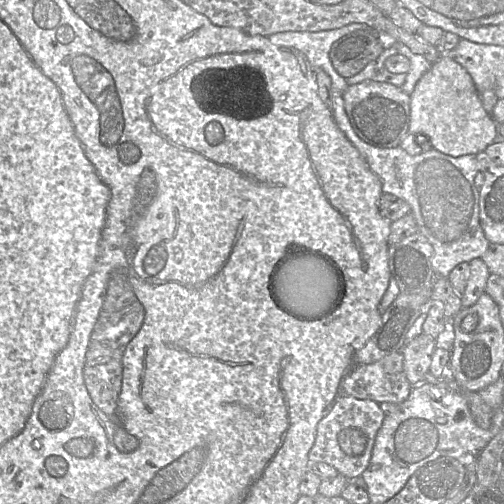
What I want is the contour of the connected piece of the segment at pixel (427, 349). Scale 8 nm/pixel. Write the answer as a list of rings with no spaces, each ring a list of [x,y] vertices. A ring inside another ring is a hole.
[[[424,333],[418,335],[403,347],[404,371],[411,385],[425,379],[436,347],[436,340]]]

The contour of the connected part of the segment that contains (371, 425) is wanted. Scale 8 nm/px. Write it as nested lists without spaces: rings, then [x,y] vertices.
[[[348,395],[339,397],[330,412],[317,425],[315,441],[308,454],[309,470],[310,463],[324,462],[347,479],[360,477],[370,463],[375,438],[384,417],[377,402]]]

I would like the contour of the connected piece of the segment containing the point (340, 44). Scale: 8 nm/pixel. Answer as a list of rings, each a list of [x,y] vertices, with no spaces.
[[[367,28],[348,33],[335,41],[329,57],[338,74],[347,79],[377,59],[384,51],[378,36],[377,31]]]

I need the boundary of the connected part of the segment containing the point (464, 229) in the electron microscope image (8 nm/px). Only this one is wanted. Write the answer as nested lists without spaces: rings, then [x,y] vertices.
[[[335,95],[332,103],[334,120],[348,140],[357,148],[368,163],[370,169],[377,175],[382,183],[382,192],[395,195],[406,201],[411,207],[418,232],[424,235],[433,247],[431,266],[435,277],[448,277],[449,273],[460,263],[481,258],[487,251],[490,243],[486,239],[480,223],[480,193],[475,186],[475,176],[479,172],[476,155],[467,154],[452,157],[434,148],[419,155],[410,155],[397,147],[378,148],[362,140],[354,131],[347,116],[343,96]]]

